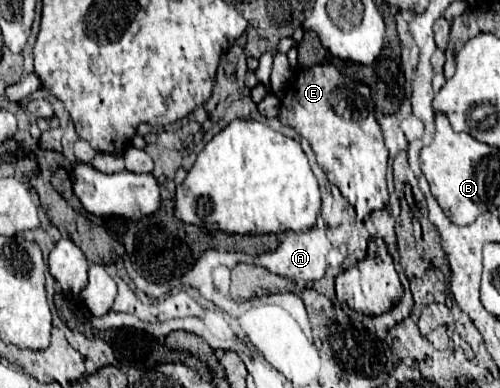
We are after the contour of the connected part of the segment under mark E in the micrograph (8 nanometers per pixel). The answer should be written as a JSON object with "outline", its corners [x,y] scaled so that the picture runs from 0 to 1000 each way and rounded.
{"outline":[[[642,162],[590,193],[574,255],[586,332],[622,369],[658,472],[670,477],[722,554],[766,539],[778,518],[770,472],[774,379],[766,374],[762,327],[750,307],[738,224],[686,193],[662,162]]]}

